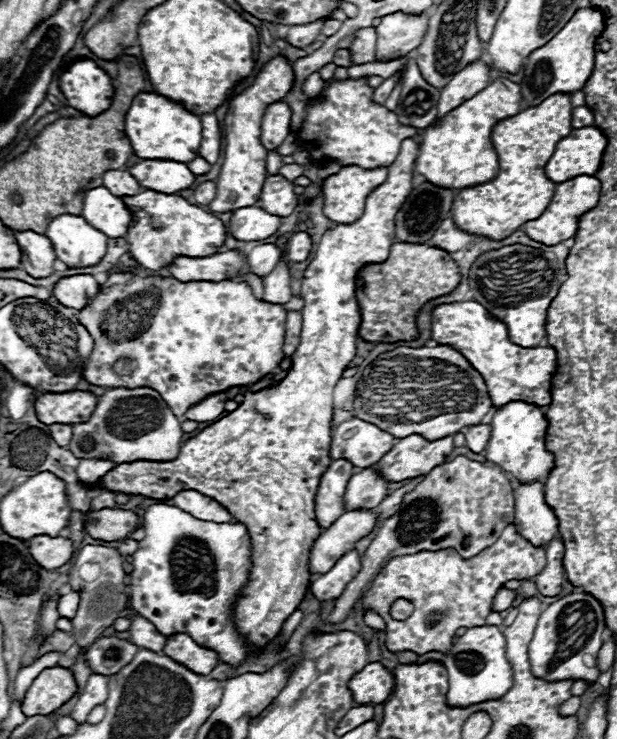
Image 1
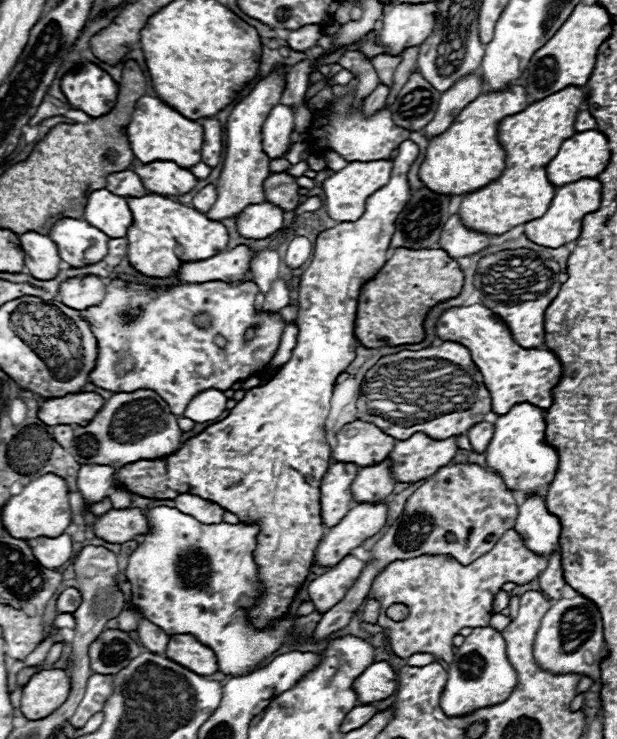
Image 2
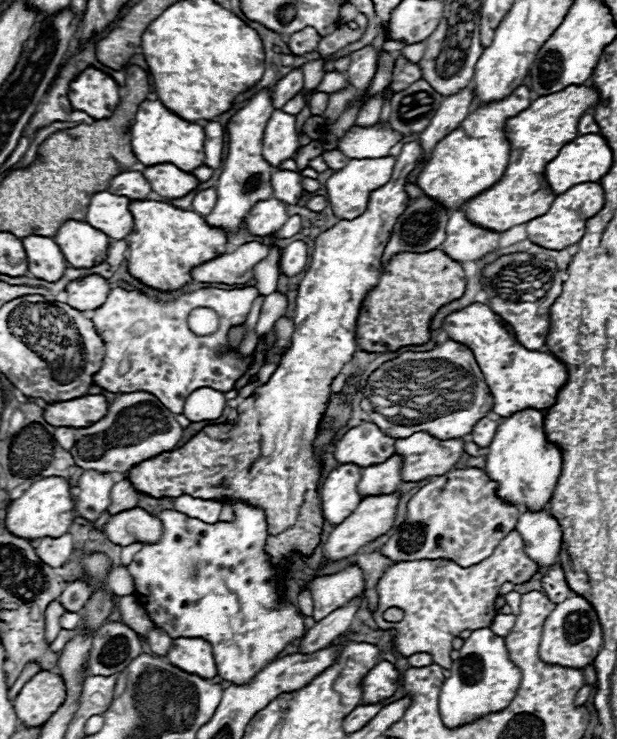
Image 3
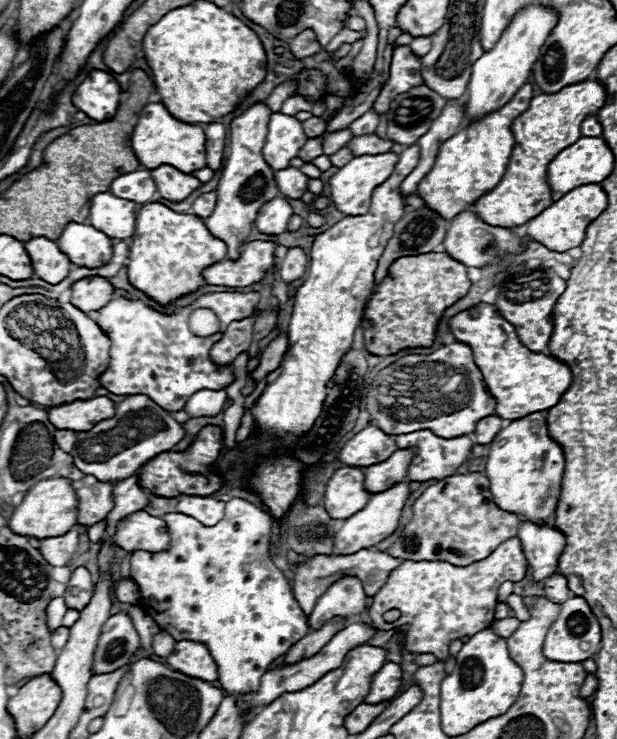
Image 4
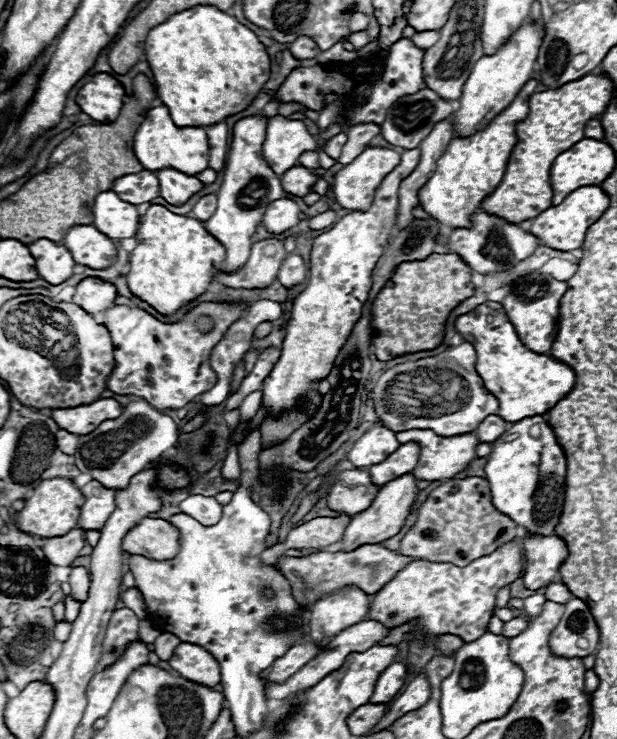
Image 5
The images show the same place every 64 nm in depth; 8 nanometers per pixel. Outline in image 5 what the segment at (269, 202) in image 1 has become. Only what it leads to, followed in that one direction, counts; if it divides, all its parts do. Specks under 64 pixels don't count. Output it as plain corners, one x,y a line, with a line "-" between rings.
294,166
288,172
280,176
280,184
284,186
284,192
290,192
294,196
306,196
312,192
312,186
320,180
322,176
312,174
304,166

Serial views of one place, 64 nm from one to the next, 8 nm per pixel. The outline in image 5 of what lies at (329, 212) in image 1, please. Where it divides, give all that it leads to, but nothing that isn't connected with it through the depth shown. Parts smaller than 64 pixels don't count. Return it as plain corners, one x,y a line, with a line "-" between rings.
368,146
360,156
356,156
350,164
346,164
336,176
332,184
334,198
342,208
348,210
368,210
374,200
376,188
382,184
386,174
390,174
400,164
400,152
396,148
380,148
380,146

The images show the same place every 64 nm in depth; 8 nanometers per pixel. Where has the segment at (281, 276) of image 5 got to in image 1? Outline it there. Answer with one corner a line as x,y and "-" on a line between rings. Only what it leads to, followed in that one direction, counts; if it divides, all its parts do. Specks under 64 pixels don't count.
296,232
288,244
288,260
290,262
302,262
308,258
310,252
312,252
310,236
306,232

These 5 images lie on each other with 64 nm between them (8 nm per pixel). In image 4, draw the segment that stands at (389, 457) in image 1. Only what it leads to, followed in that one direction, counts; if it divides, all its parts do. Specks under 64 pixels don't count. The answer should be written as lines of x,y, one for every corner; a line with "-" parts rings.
416,430
410,434
398,434
396,444
398,444
398,448
412,446
412,450
414,450
414,458
412,458
410,470
406,474
406,478
412,482
440,480
440,478
448,478
448,476
456,474
456,470
470,458
472,446
474,446
474,442
468,436
458,436
458,438
446,440
446,438
436,436
432,430

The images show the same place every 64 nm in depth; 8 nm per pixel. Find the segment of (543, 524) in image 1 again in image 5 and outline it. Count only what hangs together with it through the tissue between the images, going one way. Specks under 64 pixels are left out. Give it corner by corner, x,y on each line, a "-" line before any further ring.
558,536
548,538
524,538
522,542
526,556
524,586
528,590
542,590
558,580
558,570
568,558
566,542

